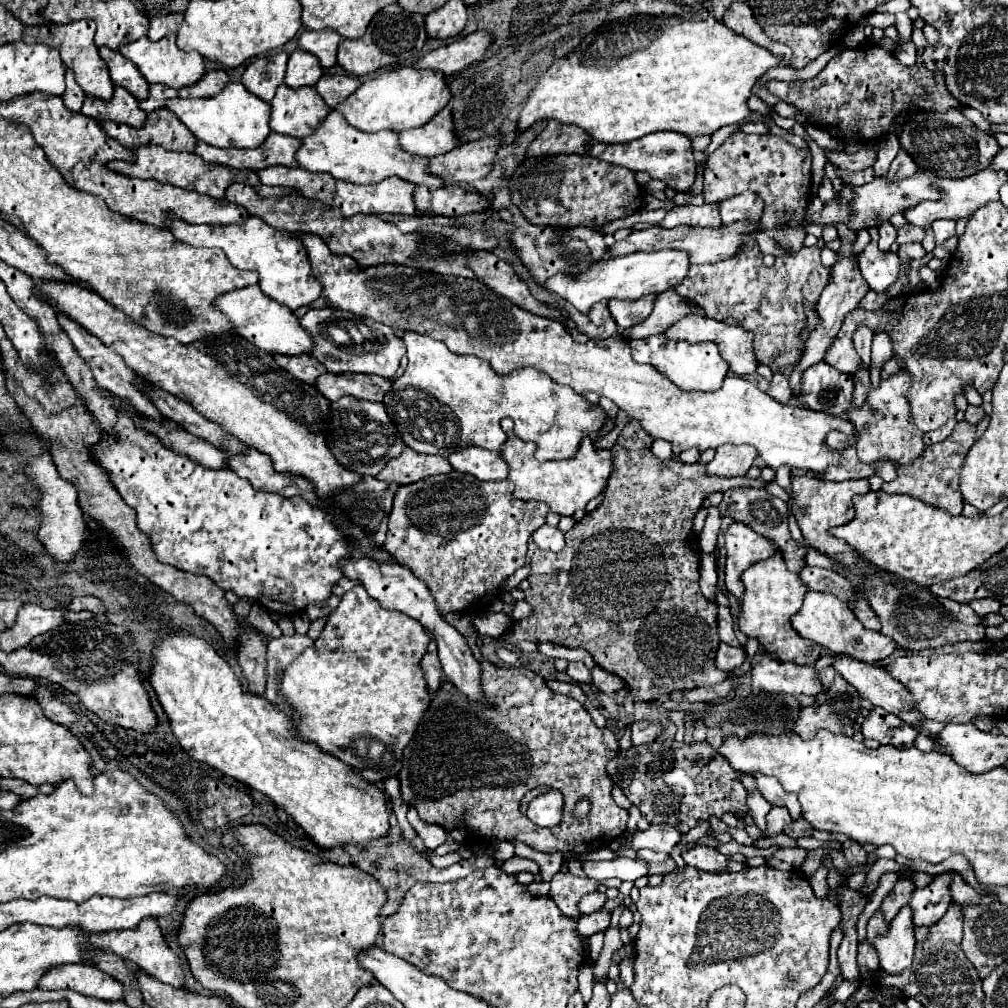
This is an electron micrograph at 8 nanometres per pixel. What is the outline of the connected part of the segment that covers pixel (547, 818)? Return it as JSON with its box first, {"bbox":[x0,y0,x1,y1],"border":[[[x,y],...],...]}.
{"bbox":[527,788,563,826],"border":[[[553,788],[531,800],[527,808],[527,818],[537,826],[555,826],[557,822],[561,822],[561,814],[563,814],[563,796]]]}

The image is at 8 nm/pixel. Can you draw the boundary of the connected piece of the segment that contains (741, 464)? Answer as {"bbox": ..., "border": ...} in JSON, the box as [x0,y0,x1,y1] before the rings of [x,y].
{"bbox":[705,446,757,478],"border":[[[719,446],[715,458],[709,464],[705,464],[705,468],[709,476],[721,476],[721,478],[745,476],[755,456],[757,450],[753,450],[753,446]]]}

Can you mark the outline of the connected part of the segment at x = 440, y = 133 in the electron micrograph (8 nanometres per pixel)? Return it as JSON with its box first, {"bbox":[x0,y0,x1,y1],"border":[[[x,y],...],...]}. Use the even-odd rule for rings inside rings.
{"bbox":[399,106,459,158],"border":[[[447,106],[439,110],[427,124],[399,132],[399,146],[409,154],[421,152],[421,156],[427,158],[445,154],[459,146],[459,142],[453,142],[453,122]]]}

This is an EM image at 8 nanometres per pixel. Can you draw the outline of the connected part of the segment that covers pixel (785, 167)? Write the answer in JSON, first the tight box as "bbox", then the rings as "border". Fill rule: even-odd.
{"bbox":[703,132,811,252],"border":[[[735,132],[731,138],[725,140],[725,144],[721,144],[707,162],[705,174],[703,174],[703,198],[705,204],[719,204],[723,200],[729,200],[741,192],[753,190],[755,194],[759,194],[763,198],[764,208],[760,219],[761,230],[769,236],[769,238],[777,242],[779,248],[787,250],[787,252],[797,252],[803,248],[803,240],[807,236],[805,228],[801,226],[801,220],[805,218],[807,206],[805,202],[811,200],[811,154],[809,150],[797,150],[793,148],[789,142],[785,142],[779,136],[773,136],[771,133],[766,134],[745,134],[745,132]]]}

